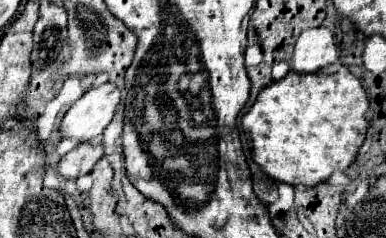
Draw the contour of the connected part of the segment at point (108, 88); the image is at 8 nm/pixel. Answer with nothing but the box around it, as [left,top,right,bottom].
[60,82,120,142]

